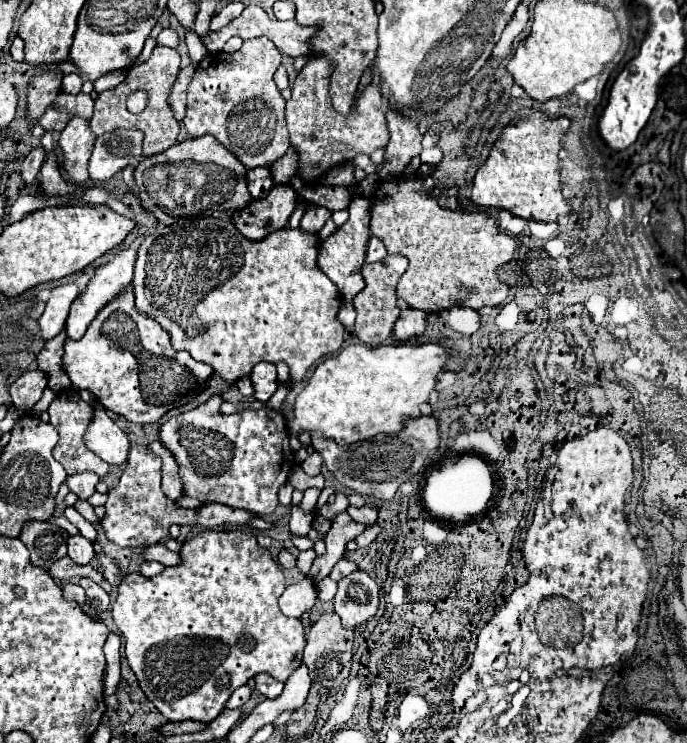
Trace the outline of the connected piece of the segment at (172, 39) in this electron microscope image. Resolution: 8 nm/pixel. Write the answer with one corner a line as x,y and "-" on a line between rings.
163,29
159,35
157,35
157,45
167,45
167,47
177,47
179,43
179,35
171,29

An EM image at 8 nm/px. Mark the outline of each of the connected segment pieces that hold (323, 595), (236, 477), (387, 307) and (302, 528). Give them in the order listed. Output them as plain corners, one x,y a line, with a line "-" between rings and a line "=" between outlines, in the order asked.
325,577
321,583
317,583
317,597
319,599
333,599
335,591
337,591
337,583
331,581
329,577
=
215,393
195,409
165,421
159,427
159,441
179,461
183,495
199,499
201,505
221,503
267,515
277,507
277,489
287,483
293,465
287,421
281,413
267,407
223,415
221,399
=
387,255
383,261
377,263
365,263
363,265
363,279
365,279
365,289
355,295
353,305
357,311
357,321
355,321
355,335
365,343
365,345
381,345
393,329
395,319
399,317
399,307
397,307
397,297
395,297
395,285
401,279
401,275
407,271
409,261
403,255
=
293,507
291,519
289,519
289,527
291,527
291,533
293,535
297,535
297,537
307,535
309,529
311,529
311,523
313,523
311,515
305,515
299,507

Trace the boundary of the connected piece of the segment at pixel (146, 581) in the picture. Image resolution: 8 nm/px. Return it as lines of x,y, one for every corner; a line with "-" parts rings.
205,529
203,533
195,535
193,539
185,541
181,547
181,557
183,561
175,567
165,567
163,573
155,575
155,577
143,577
141,573
129,573
123,583
119,585
119,593
117,599
113,603
113,621
121,631
121,637
125,639
125,657
129,667
133,669
133,673
139,679
139,685
143,689
143,693
147,695
147,699
161,711
161,715
169,721
185,721
185,719
193,719
193,721
203,721
203,723
211,723
221,711
225,701
229,699
229,695
245,685
251,677
255,677
261,671
267,671
271,677
275,677
277,681
287,681
287,677
301,665
301,657
303,657
303,647
305,647
305,631
303,631
303,623
299,619
289,619
279,611
277,599
279,595
285,591
285,577
281,567
273,561
269,549
261,547
255,539
255,535
245,533
240,529
230,531

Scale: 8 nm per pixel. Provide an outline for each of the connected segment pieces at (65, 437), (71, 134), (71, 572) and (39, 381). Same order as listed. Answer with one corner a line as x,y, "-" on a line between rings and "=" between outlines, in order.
77,393
77,401
65,397
65,395
57,395
55,401
49,405
49,423
59,431
59,443
55,445
53,449
53,457
65,467
67,475
75,475
75,473
85,473
85,471
91,471
99,477
105,477
107,471
109,471
109,465
97,457
95,453
91,453
83,441
83,435
87,431
87,425
93,417
93,407
89,403
85,403
79,393
=
81,117
71,119
65,129
59,133
59,147
63,153
63,167
69,173
75,185
83,185
87,175
87,161
93,149
95,135
89,129
89,123
=
63,557
63,559
59,559
59,561
55,561
51,567
49,567
49,571
47,571
51,577
55,577
55,579
59,579
59,581
65,581
65,579
73,579
73,577
89,577
89,579
93,579
95,583
99,583
107,593
111,593
112,586
105,581
105,577
97,571
97,569
93,569
91,565
85,565
85,567
81,567
81,565
75,565
69,557
=
25,371
9,389
13,405
19,411
29,411
41,399
41,393
45,387
47,387
47,373

